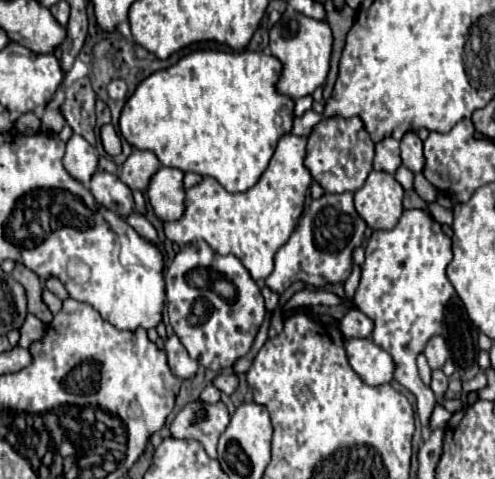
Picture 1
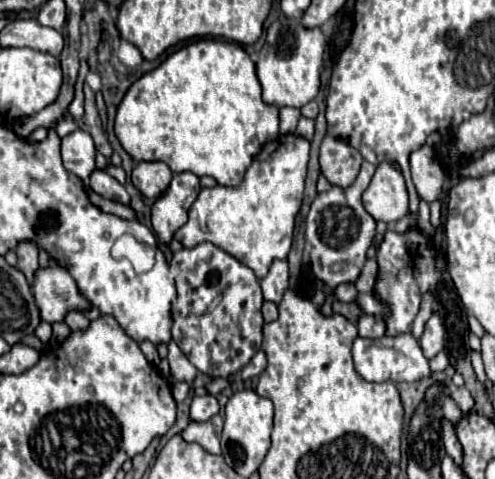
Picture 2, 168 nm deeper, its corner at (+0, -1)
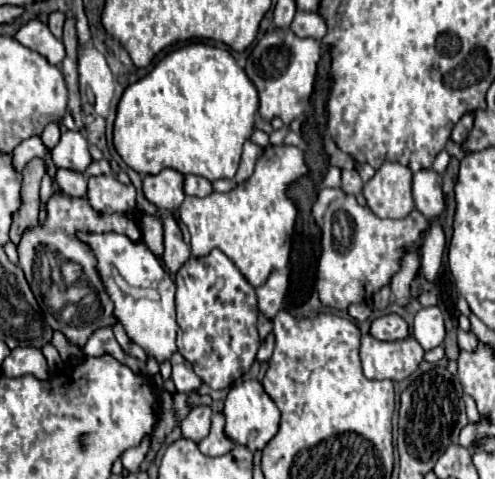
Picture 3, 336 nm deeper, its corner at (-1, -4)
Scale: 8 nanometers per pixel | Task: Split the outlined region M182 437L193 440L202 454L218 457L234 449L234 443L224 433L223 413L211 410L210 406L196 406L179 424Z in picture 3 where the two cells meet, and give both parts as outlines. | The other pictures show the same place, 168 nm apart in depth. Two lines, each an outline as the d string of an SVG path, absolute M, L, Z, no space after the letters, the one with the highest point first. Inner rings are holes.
M196 406L190 410L188 416L179 424L182 437L200 442L210 432L211 421L214 413L210 406Z
M215 412L211 421L210 432L200 442L198 448L202 454L210 457L218 457L228 454L234 449L234 443L224 433L225 418L223 413Z

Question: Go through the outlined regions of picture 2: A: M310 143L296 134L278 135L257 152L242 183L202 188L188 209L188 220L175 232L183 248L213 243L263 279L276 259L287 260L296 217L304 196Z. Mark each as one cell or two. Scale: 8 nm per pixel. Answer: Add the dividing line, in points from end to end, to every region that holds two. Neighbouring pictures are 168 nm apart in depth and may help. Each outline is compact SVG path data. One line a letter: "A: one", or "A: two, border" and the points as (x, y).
A: one

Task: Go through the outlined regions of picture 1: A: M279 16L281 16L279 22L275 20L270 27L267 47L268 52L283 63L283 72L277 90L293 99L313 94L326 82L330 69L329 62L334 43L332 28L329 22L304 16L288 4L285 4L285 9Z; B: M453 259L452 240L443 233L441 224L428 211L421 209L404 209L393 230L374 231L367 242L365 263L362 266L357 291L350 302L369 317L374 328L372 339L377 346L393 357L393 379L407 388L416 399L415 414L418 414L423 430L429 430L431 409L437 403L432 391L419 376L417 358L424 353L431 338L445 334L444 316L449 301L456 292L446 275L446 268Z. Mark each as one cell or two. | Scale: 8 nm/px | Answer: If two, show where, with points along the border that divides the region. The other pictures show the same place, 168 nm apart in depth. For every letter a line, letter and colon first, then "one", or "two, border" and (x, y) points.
A: one
B: one

